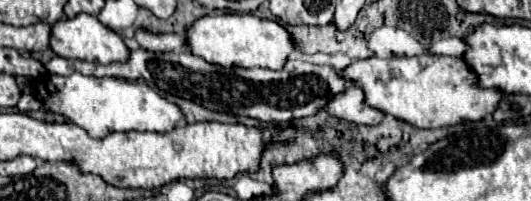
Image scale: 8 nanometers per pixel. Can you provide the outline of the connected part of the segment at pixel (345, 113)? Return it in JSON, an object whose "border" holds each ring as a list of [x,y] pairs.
{"border":[[[358,85],[348,87],[348,91],[344,91],[344,95],[336,95],[336,99],[332,99],[328,103],[328,107],[324,107],[328,113],[336,115],[338,119],[356,123],[356,125],[378,125],[384,119],[384,113],[368,107],[364,103],[364,91]]]}

